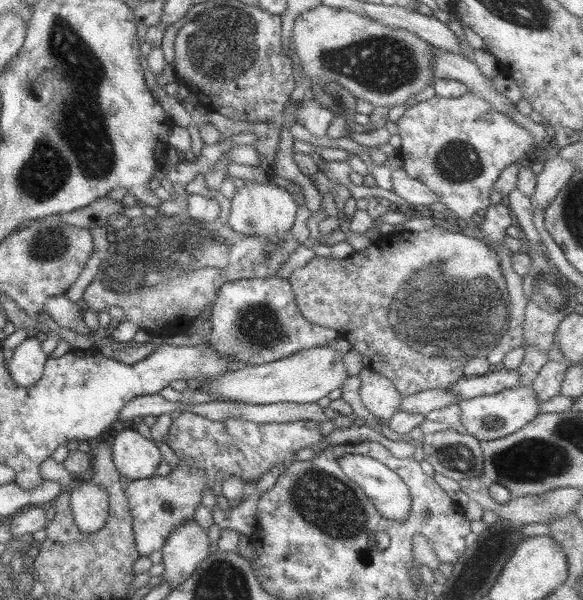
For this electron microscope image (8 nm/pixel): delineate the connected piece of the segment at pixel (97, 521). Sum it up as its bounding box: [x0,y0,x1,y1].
[65,481,108,535]

